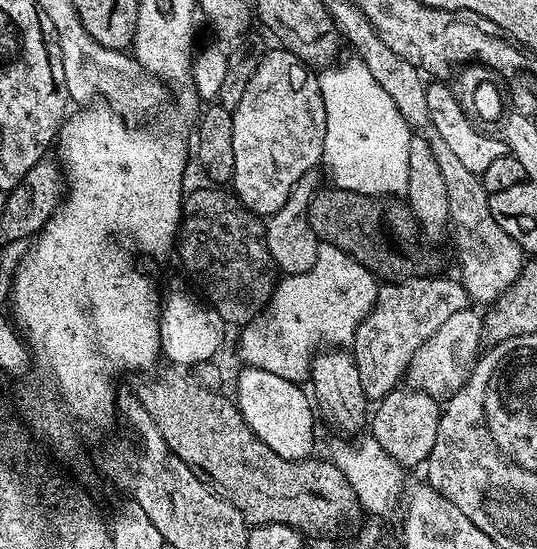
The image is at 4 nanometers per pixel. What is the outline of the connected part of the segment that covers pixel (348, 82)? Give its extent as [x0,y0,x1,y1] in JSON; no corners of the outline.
[318,56,412,196]

